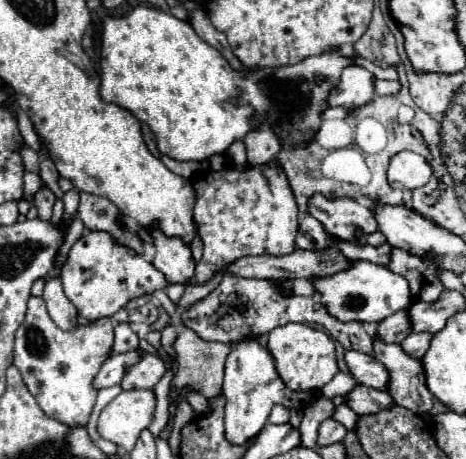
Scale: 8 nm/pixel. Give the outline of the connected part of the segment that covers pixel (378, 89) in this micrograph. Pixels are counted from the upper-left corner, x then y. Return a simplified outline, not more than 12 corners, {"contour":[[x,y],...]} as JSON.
{"contour":[[373,79],[375,93],[387,95],[397,93],[399,83],[397,81],[383,81]]}

